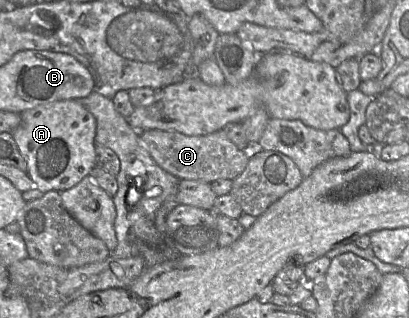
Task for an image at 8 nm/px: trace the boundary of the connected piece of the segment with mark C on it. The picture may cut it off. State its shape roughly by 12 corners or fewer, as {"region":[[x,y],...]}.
{"region":[[223,130],[138,131],[155,162],[180,180],[233,180],[246,168]]}

